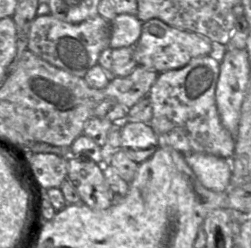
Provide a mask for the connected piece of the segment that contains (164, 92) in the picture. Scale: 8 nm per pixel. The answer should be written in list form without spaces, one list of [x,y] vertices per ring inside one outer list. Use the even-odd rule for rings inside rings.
[[[211,53],[191,59],[182,68],[158,74],[147,95],[152,106],[149,125],[155,133],[158,147],[170,147],[182,154],[199,152],[227,160],[232,158],[235,139],[223,127],[215,102],[219,73],[219,56]]]

